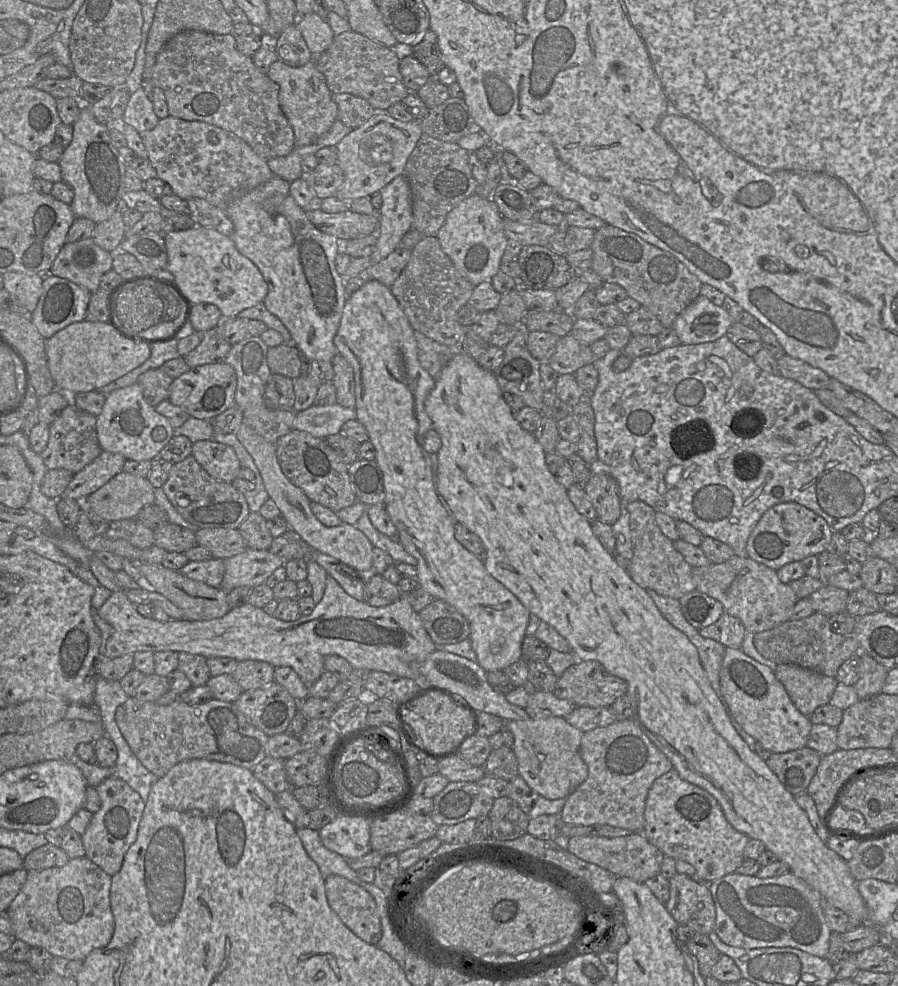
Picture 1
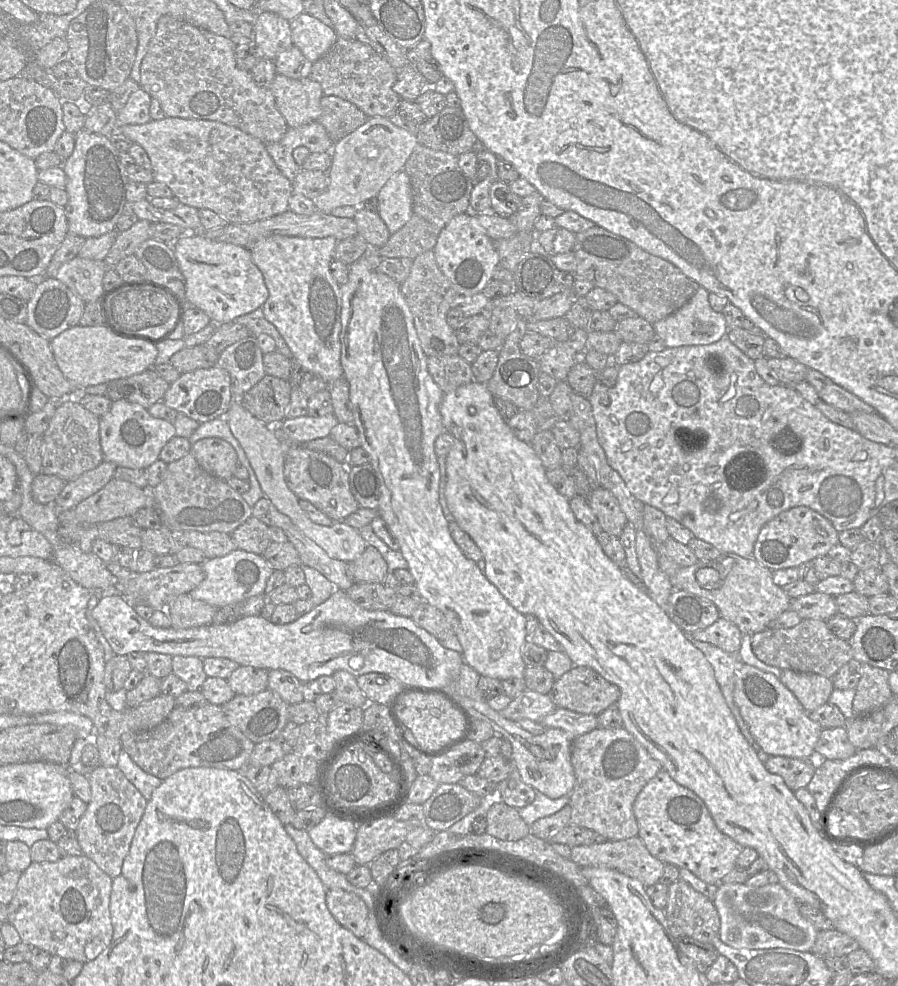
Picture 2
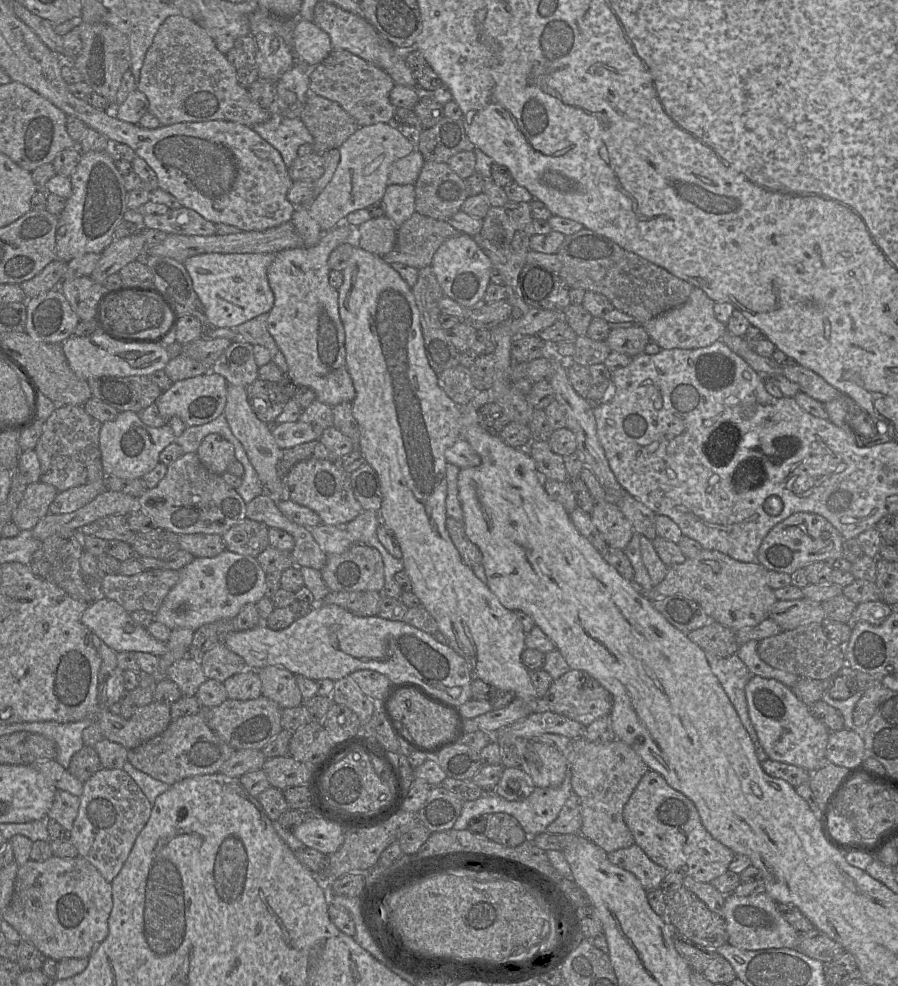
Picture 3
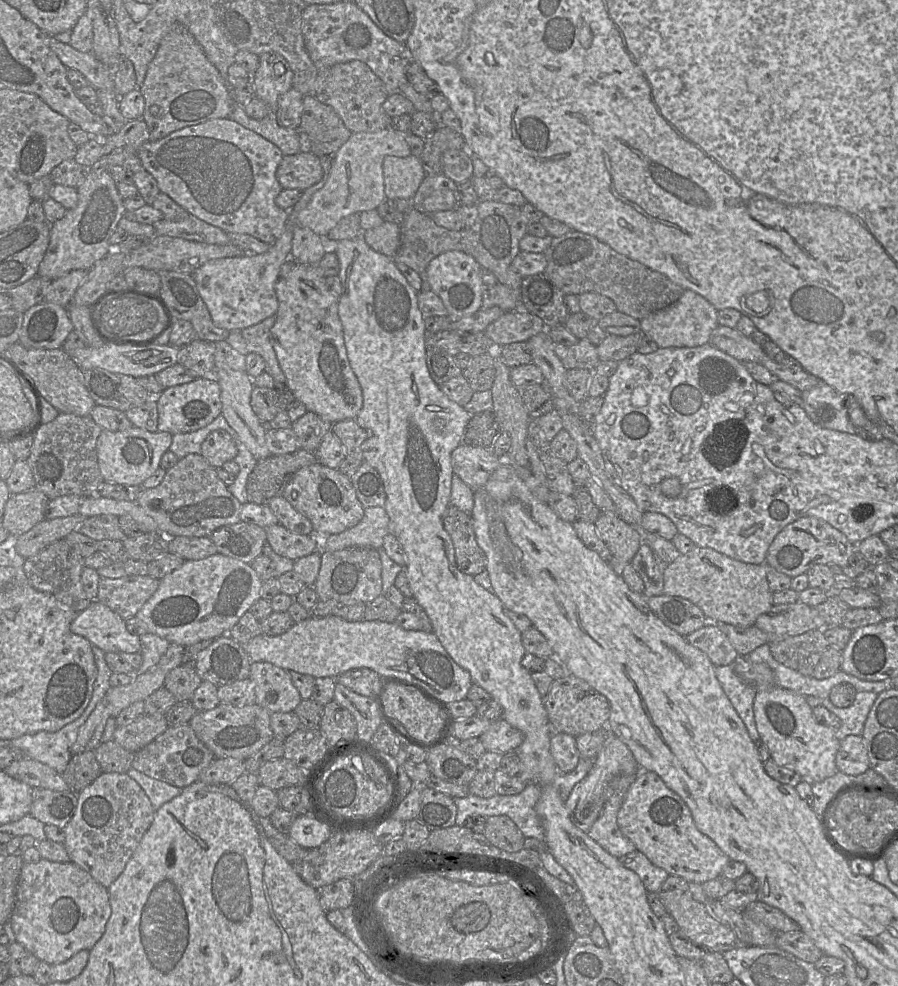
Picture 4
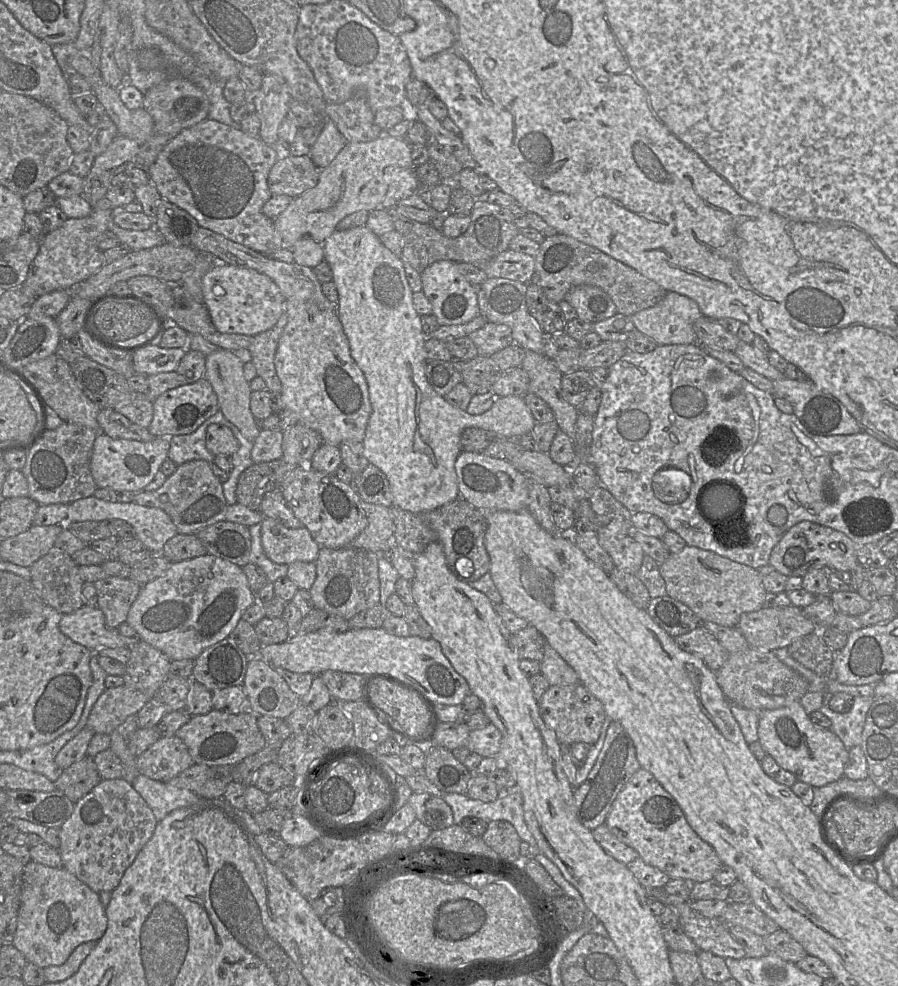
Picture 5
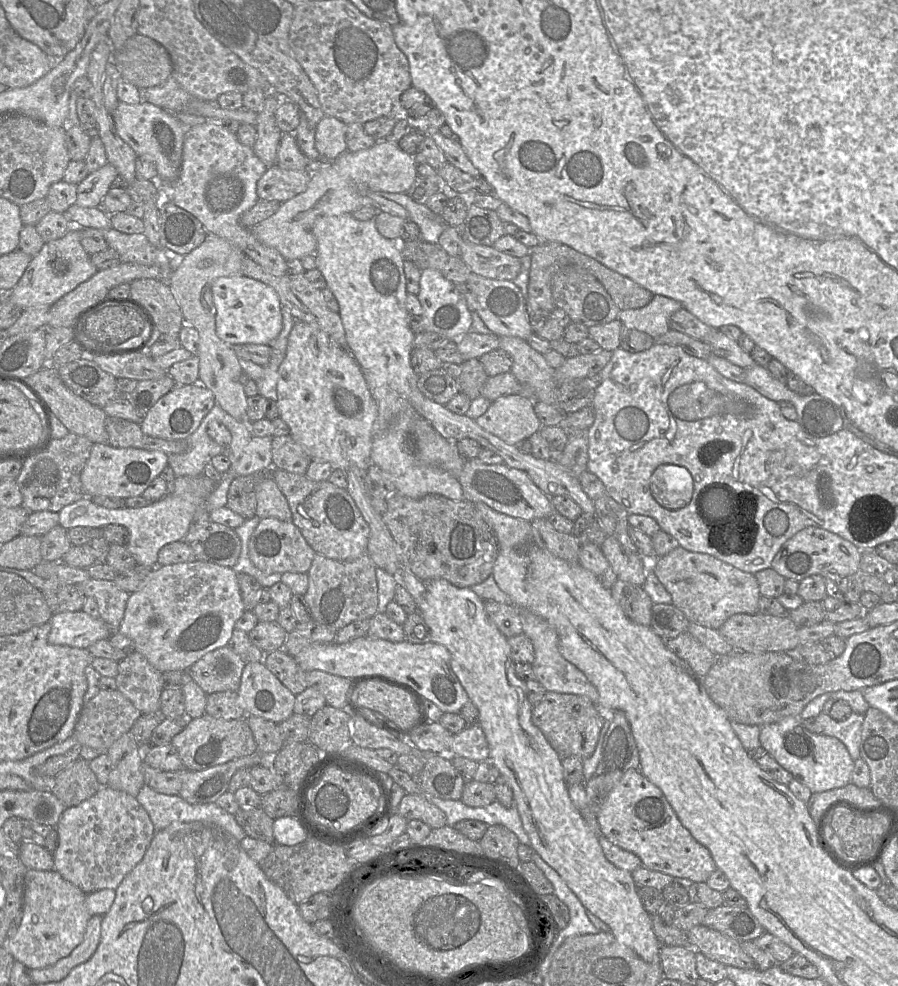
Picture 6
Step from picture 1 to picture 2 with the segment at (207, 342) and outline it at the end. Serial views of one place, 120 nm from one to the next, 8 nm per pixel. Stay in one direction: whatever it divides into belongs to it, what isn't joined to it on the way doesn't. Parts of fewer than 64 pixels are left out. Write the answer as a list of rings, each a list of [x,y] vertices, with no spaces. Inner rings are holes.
[[[201,344],[182,349],[170,358],[169,363],[184,374],[217,366],[220,354],[211,346]]]

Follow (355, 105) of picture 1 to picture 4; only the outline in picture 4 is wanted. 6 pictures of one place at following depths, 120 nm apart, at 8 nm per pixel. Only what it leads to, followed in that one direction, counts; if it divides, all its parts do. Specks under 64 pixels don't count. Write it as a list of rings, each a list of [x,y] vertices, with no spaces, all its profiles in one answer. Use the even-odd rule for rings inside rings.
[[[314,95],[303,97],[299,130],[308,135],[310,152],[319,158],[333,156],[352,134],[336,112]]]

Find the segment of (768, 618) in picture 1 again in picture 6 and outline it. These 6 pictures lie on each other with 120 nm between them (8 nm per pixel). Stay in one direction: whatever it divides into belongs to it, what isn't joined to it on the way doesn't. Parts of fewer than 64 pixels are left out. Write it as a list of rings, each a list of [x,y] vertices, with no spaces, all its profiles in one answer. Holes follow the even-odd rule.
[[[678,546],[662,557],[655,557],[653,562],[649,563],[649,567],[671,595],[672,604],[684,613],[690,623],[718,630],[728,618],[735,614],[758,613],[758,601],[761,594],[755,576],[711,555],[691,552]]]

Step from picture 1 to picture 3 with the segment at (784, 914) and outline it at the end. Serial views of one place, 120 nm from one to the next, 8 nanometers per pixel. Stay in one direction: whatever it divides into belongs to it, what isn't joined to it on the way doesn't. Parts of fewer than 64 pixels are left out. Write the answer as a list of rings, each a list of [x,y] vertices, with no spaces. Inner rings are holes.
[[[766,893],[753,896],[726,895],[723,919],[728,943],[740,949],[796,948],[799,932],[779,913],[777,902]]]

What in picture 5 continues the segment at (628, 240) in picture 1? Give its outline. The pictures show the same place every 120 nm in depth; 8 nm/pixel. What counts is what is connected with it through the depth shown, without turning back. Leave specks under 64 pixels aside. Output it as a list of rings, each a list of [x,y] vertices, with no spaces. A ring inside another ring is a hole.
[[[563,233],[546,237],[540,244],[540,249],[535,257],[532,282],[543,290],[550,301],[557,304],[564,300],[566,294],[576,286],[596,286],[609,295],[616,306],[617,313],[627,317],[655,306],[668,292],[634,268]]]

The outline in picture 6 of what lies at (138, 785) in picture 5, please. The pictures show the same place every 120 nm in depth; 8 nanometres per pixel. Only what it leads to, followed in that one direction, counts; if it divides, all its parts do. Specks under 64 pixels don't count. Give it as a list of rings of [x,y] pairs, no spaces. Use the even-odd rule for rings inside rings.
[[[147,784],[143,785],[136,798],[149,814],[156,831],[174,822],[203,821],[222,828],[238,841],[247,836],[234,814],[227,812],[215,802],[192,804],[178,794],[162,794]]]

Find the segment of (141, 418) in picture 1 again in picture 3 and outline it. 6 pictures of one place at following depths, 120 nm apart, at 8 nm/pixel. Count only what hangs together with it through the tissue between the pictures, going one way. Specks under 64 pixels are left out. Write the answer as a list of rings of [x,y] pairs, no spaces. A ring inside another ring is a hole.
[[[120,412],[115,420],[104,422],[100,430],[99,443],[104,474],[122,479],[142,478],[160,462],[161,451],[175,441],[176,437],[168,423],[154,428],[144,424],[135,412]]]

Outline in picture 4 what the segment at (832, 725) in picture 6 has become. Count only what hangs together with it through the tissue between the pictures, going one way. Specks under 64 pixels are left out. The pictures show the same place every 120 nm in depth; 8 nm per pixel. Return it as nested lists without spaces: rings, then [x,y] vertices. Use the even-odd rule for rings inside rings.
[[[857,692],[853,704],[846,708],[836,707],[829,698],[822,700],[822,705],[841,720],[839,729],[834,729],[837,732],[837,737],[840,741],[850,735],[862,736],[864,724],[877,696],[878,694],[874,692]]]

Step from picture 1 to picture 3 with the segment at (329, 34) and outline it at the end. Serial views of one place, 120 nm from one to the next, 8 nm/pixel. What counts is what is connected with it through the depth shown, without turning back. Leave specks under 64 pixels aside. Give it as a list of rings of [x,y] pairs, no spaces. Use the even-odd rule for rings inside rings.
[[[298,19],[293,33],[293,53],[309,68],[321,63],[332,51],[329,35],[312,21]]]

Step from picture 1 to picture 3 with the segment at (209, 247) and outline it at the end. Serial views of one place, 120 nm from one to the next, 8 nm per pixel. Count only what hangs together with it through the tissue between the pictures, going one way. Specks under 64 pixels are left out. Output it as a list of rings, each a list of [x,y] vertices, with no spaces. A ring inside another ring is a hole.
[[[207,253],[192,256],[183,263],[191,277],[210,326],[236,328],[260,314],[268,313],[274,304],[267,269],[276,253]]]

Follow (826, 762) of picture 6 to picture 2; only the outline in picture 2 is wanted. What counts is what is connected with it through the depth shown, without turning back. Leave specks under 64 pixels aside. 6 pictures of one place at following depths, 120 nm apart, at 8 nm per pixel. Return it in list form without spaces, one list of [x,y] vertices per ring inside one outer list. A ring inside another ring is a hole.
[[[741,663],[735,675],[734,701],[751,735],[769,756],[809,759],[823,728],[809,717],[795,695],[769,672]]]

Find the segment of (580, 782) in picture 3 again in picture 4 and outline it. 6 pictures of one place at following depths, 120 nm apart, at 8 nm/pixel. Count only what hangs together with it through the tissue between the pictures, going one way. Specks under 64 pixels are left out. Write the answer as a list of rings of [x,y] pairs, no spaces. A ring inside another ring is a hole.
[[[621,776],[613,780],[613,793],[604,804],[598,819],[587,832],[590,838],[616,858],[636,850],[635,845],[623,835],[617,824],[618,812],[636,776]]]

